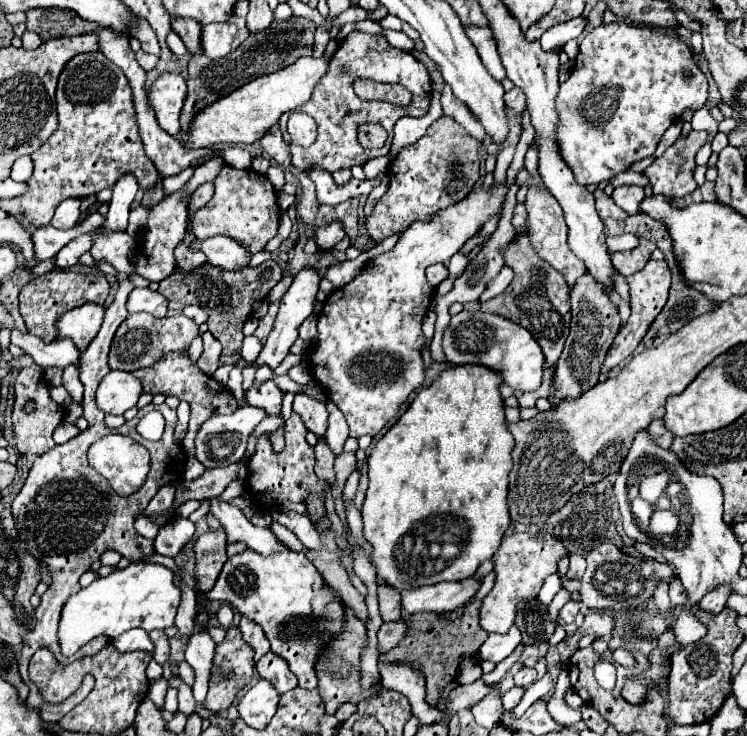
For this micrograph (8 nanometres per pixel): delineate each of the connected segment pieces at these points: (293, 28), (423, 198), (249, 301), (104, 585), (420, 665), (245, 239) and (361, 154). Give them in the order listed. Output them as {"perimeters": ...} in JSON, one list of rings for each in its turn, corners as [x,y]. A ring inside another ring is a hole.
{"perimeters":[[[[289,17],[285,21],[273,21],[269,31],[257,31],[257,35],[249,35],[233,53],[229,53],[223,59],[209,59],[205,55],[193,55],[189,61],[189,95],[181,111],[181,127],[183,131],[189,129],[189,123],[193,123],[193,115],[201,111],[201,107],[207,107],[209,103],[215,103],[217,99],[233,93],[237,87],[275,73],[301,55],[313,55],[313,35],[315,35],[315,23],[305,17]]],[[[439,117],[427,133],[413,145],[405,147],[389,165],[389,189],[377,201],[373,213],[365,221],[365,229],[375,243],[401,233],[413,221],[461,201],[479,181],[479,141],[473,139],[453,117]]],[[[269,261],[269,267],[273,269],[269,281],[259,279],[259,273],[265,269],[265,265],[249,267],[243,271],[225,271],[221,267],[213,267],[211,263],[203,263],[201,267],[197,267],[197,271],[181,271],[179,267],[175,267],[169,277],[159,281],[159,293],[167,297],[171,311],[181,311],[181,307],[185,305],[199,305],[201,309],[205,309],[209,315],[209,331],[223,345],[219,365],[233,365],[241,357],[243,325],[253,317],[253,303],[265,299],[273,285],[283,277],[283,269],[279,263]]],[[[133,561],[125,569],[117,569],[107,577],[93,581],[67,599],[59,623],[61,651],[69,657],[93,637],[107,635],[109,639],[115,639],[133,627],[145,631],[167,629],[173,625],[179,601],[181,587],[175,583],[175,573],[171,569],[157,563]]],[[[479,599],[471,603],[463,617],[455,619],[453,623],[441,623],[437,613],[417,613],[409,617],[409,635],[401,641],[399,647],[379,655],[381,661],[407,661],[415,669],[421,669],[427,679],[427,703],[437,705],[441,699],[441,691],[457,677],[457,669],[461,661],[471,659],[481,643],[487,639],[487,633],[479,627]]],[[[225,165],[215,177],[215,195],[193,217],[193,233],[197,239],[209,239],[215,235],[227,235],[243,243],[251,253],[261,251],[269,239],[277,235],[281,209],[277,205],[277,193],[271,181],[253,171],[237,171]]],[[[353,31],[347,35],[345,43],[339,45],[337,55],[333,57],[333,63],[329,67],[329,73],[319,81],[319,85],[313,91],[313,99],[299,107],[299,111],[315,119],[317,139],[309,147],[291,145],[291,163],[299,169],[325,169],[329,173],[335,173],[339,169],[363,165],[371,157],[387,155],[393,139],[393,125],[397,123],[397,119],[403,115],[423,117],[429,111],[429,101],[431,101],[431,79],[425,65],[413,59],[411,53],[391,47],[383,35],[367,35]],[[357,77],[369,77],[381,83],[401,83],[413,93],[411,103],[405,107],[387,101],[371,101],[371,123],[379,123],[387,131],[387,143],[383,145],[383,149],[377,151],[363,147],[357,139],[359,125],[369,123],[369,101],[363,101],[353,93],[353,79]]]]}

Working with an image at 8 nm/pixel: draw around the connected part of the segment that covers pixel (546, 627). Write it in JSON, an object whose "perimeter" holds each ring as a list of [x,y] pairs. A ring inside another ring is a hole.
{"perimeter":[[[539,599],[521,603],[515,625],[521,629],[523,643],[527,643],[527,645],[537,643],[539,641],[537,637],[551,637],[555,631],[555,627],[549,621],[547,605],[543,605]]]}

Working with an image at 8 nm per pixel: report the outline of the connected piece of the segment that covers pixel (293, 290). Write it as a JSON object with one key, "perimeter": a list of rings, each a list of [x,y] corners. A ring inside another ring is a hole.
{"perimeter":[[[307,265],[303,267],[295,279],[293,279],[293,285],[287,289],[287,293],[283,295],[281,303],[279,303],[279,313],[277,313],[277,319],[275,319],[275,325],[267,337],[267,343],[263,345],[259,357],[257,357],[257,365],[263,365],[267,363],[271,369],[275,369],[289,353],[291,345],[295,343],[295,339],[299,337],[299,325],[313,313],[313,307],[315,307],[315,301],[317,301],[317,291],[319,291],[319,273],[315,267]]]}

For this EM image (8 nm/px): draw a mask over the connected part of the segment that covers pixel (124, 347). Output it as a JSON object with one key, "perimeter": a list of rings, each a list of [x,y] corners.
{"perimeter":[[[135,313],[129,315],[117,329],[115,339],[111,343],[109,353],[109,367],[111,369],[123,369],[123,371],[135,371],[145,369],[157,363],[161,355],[167,355],[169,351],[185,351],[195,337],[199,337],[199,327],[195,321],[187,319],[185,315],[171,315],[157,319],[149,313]]]}

